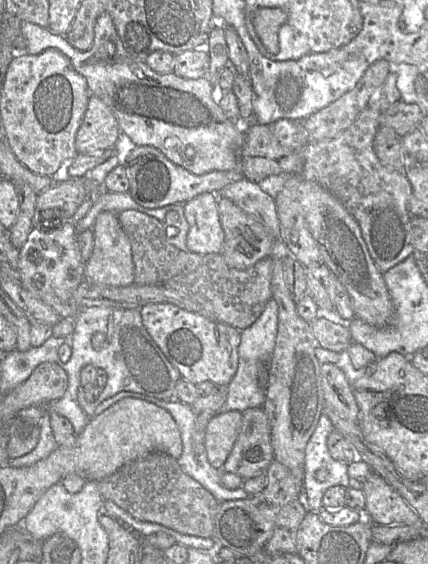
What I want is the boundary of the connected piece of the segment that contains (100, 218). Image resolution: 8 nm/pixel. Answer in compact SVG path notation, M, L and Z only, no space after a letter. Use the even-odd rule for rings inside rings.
M110 211L98 214L92 228L94 236L93 252L84 263L84 280L112 287L126 287L134 283L134 263L131 244L118 217Z

